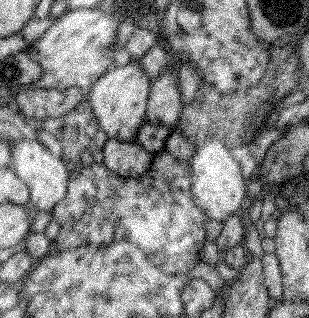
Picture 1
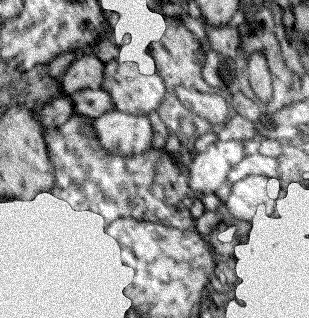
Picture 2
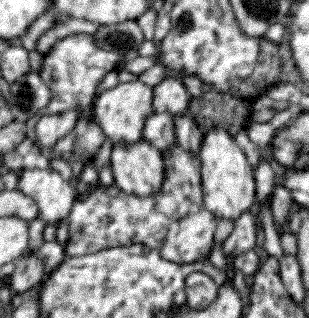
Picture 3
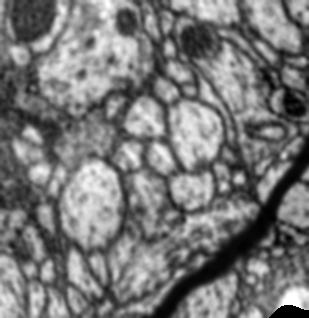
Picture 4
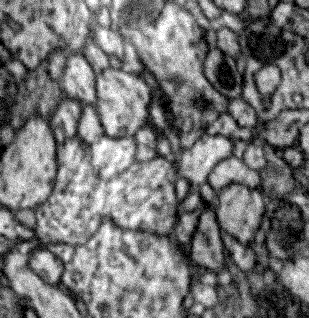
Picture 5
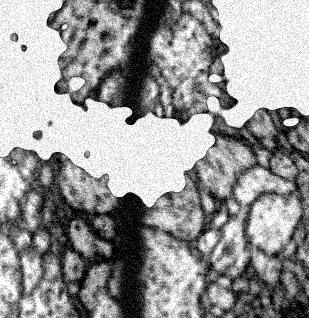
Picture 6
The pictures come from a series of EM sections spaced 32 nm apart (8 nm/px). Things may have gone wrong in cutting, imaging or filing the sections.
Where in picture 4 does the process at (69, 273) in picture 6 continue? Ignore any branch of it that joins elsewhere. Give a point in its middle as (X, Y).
(75, 300)

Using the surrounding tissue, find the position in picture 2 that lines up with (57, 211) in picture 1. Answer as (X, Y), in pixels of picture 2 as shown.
(195, 197)

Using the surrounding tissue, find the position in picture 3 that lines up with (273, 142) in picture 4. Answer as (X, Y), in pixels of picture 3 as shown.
(50, 142)

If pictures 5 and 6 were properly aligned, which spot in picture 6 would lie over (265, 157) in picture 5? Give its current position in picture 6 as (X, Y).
(296, 164)

